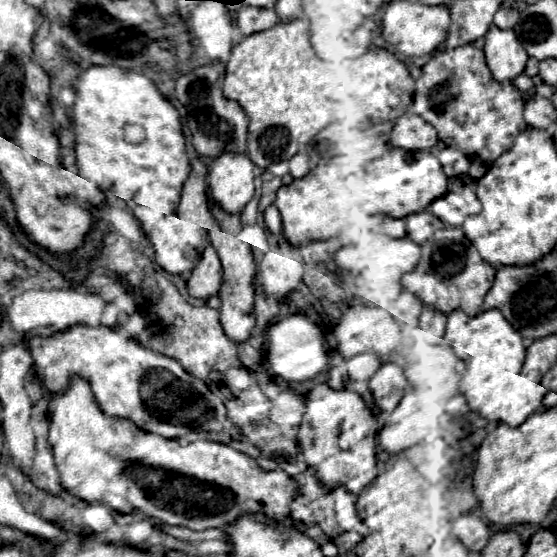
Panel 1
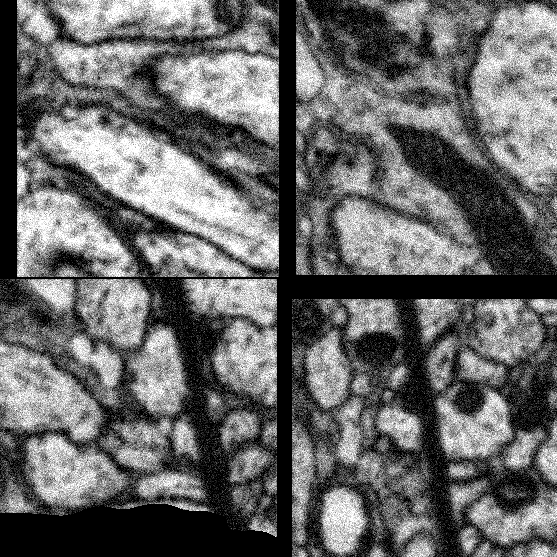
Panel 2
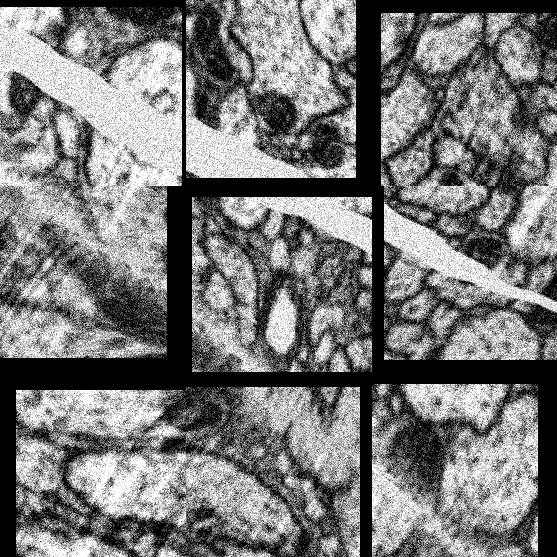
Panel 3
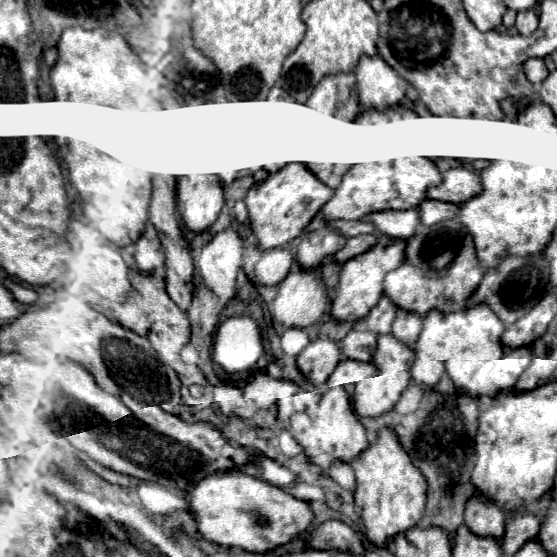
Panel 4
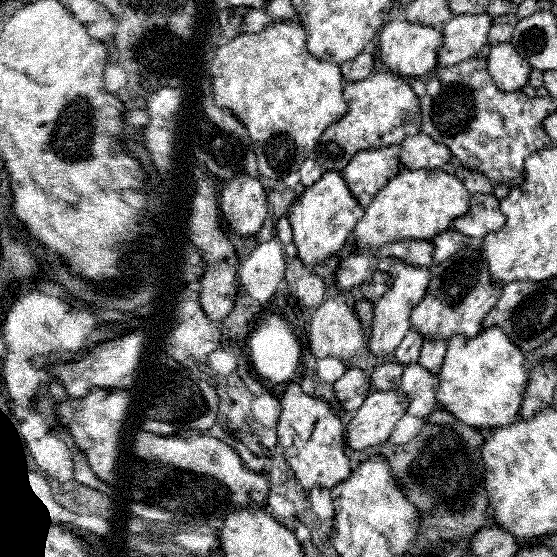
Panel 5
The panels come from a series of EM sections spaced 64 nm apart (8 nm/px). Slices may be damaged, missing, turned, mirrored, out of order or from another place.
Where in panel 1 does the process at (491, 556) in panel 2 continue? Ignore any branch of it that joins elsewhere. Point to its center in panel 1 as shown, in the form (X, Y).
(432, 323)

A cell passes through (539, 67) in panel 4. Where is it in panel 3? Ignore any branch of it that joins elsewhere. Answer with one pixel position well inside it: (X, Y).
(550, 124)

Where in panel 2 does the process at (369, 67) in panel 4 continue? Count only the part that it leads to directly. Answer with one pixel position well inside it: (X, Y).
(474, 368)

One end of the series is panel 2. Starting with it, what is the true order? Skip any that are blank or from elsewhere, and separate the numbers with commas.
2, 3, 1, 5, 4

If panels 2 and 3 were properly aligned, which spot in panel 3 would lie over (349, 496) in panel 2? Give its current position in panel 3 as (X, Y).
(287, 291)

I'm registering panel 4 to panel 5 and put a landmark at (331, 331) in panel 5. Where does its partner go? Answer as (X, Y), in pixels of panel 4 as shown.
(295, 299)

